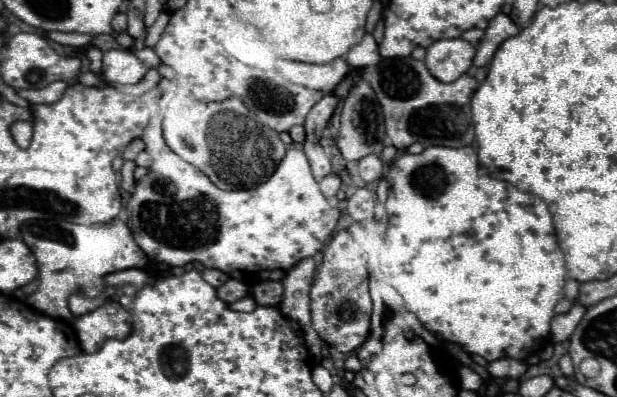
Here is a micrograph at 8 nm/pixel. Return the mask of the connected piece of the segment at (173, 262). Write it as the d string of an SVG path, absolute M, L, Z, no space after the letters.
M150 122L144 128L142 140L146 142L146 152L152 156L154 162L150 166L150 172L138 180L126 210L130 216L128 224L134 234L134 240L152 262L162 262L166 266L184 266L188 262L200 262L204 266L222 270L240 282L256 282L262 278L280 280L284 272L290 270L298 260L314 256L336 228L340 210L328 206L302 150L288 148L284 160L280 162L280 168L276 168L276 172L256 188L220 190L210 182L204 172L178 158L166 146L160 122Z

